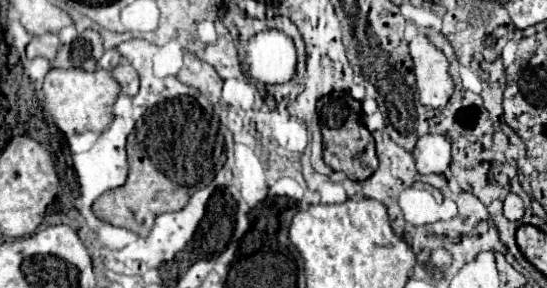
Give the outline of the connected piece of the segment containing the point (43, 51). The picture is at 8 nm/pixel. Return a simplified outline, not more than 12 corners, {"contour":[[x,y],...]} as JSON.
{"contour":[[52,33],[34,37],[26,47],[30,59],[52,61],[60,47]]}

